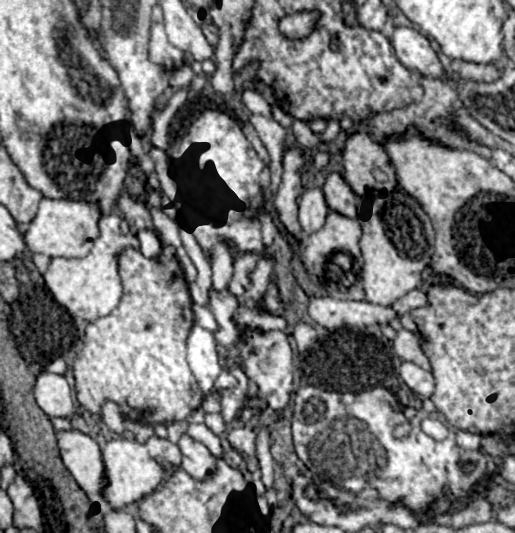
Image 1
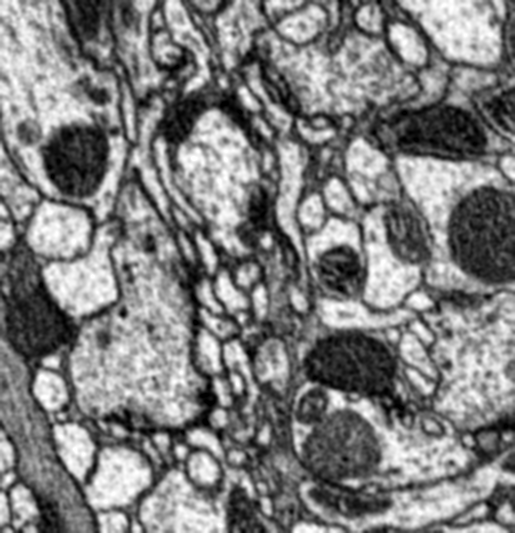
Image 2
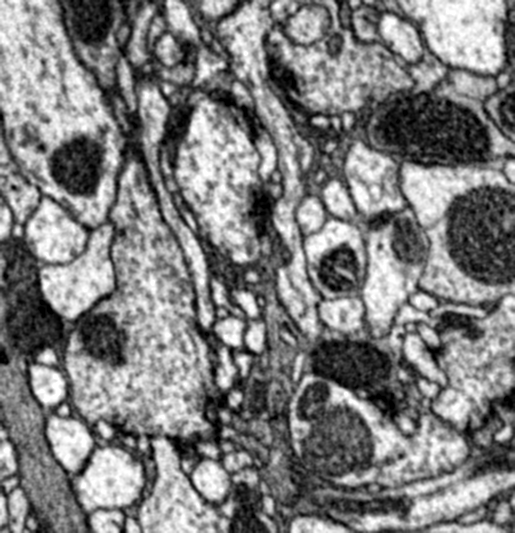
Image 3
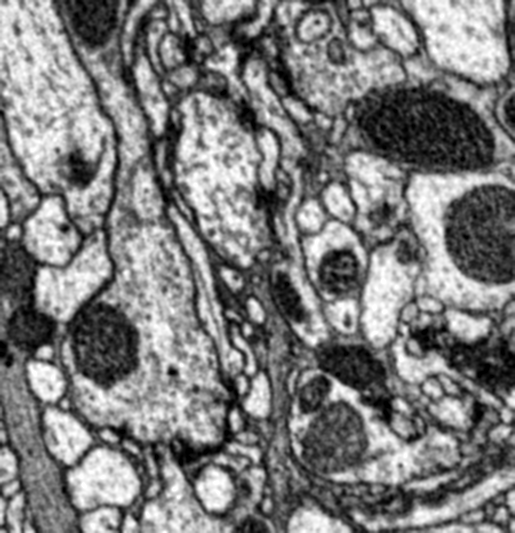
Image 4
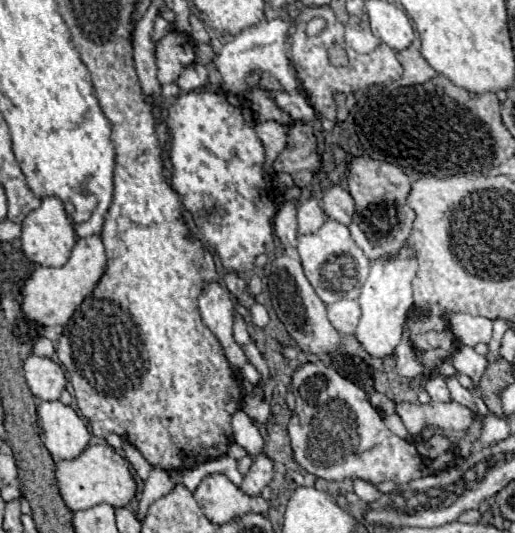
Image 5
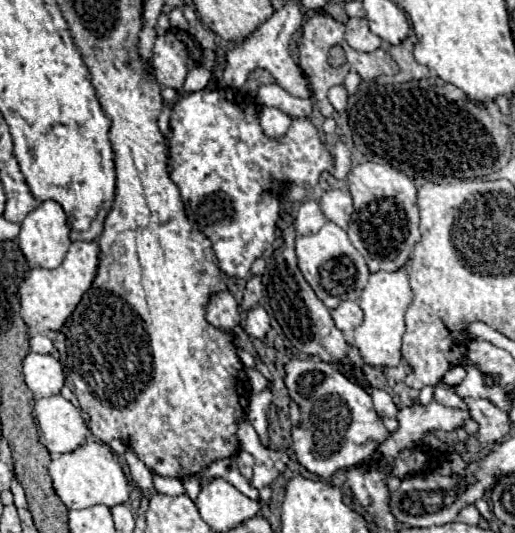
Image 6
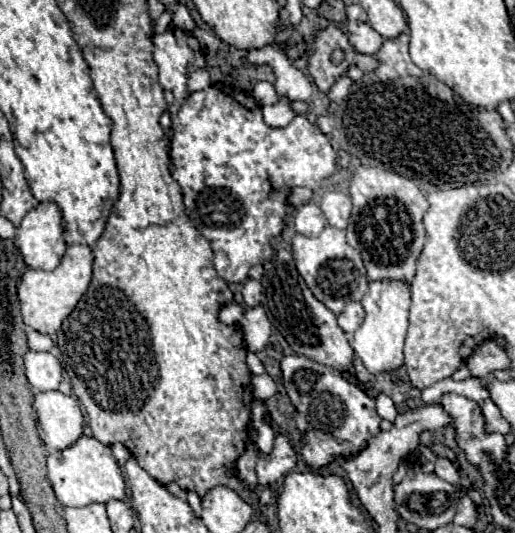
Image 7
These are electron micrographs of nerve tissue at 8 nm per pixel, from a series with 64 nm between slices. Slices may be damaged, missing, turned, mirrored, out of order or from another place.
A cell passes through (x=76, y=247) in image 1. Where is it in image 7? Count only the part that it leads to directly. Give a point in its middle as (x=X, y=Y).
(x=42, y=246)

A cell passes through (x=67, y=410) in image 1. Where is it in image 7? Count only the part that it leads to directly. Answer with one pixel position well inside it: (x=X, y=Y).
(x=44, y=372)

